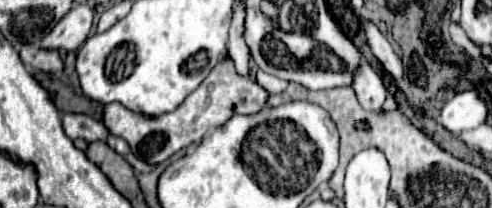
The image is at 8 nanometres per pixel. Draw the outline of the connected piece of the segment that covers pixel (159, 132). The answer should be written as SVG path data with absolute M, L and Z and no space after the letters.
M222 57L214 71L210 71L200 87L192 91L176 111L158 117L146 117L130 111L122 103L108 103L104 109L104 125L112 135L126 139L138 159L146 161L148 165L160 165L180 149L198 143L210 129L220 127L232 115L262 111L266 107L266 99L270 99L270 93L262 89L256 79L250 79L250 75L238 75L234 61L230 57Z

